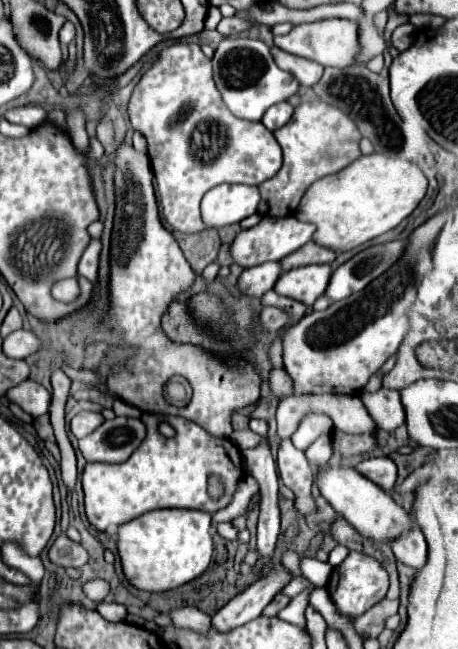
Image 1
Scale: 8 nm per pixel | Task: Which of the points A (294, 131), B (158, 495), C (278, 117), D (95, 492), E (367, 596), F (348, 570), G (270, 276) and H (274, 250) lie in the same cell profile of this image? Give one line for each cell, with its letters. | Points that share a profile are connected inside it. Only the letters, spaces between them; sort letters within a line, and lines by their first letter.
A
B D
C
E F
G
H

